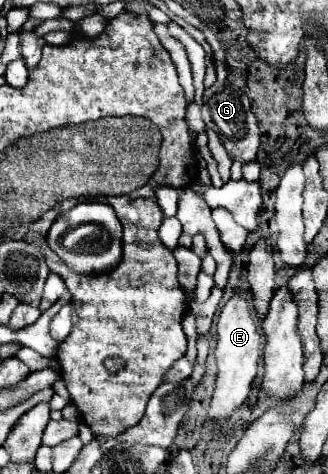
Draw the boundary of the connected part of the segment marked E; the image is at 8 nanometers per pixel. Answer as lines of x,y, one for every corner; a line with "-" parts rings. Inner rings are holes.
254,299
251,304
249,300
229,300
219,314
219,322
217,322
219,340
215,350
219,372
217,372
217,384
215,384
215,392
213,392
213,400
209,408
211,420
229,418
231,412
245,402
251,382
257,374
257,364
259,364
261,348
263,348
263,336
255,315
254,304

